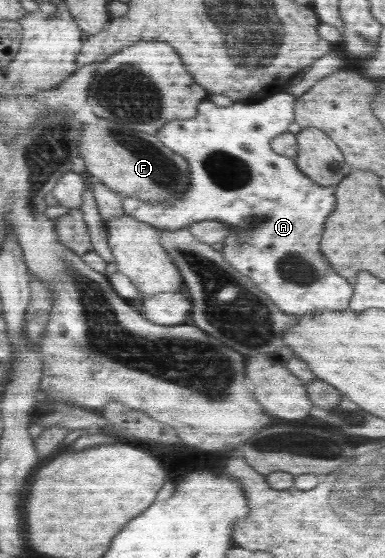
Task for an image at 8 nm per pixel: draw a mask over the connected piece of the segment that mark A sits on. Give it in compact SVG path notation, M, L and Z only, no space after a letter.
M282 91L263 100L235 102L228 107L219 107L211 101L201 102L197 115L165 123L165 127L155 133L165 147L182 155L189 164L188 188L172 202L145 203L137 196L121 196L124 213L159 230L177 231L209 219L222 221L233 232L219 246L227 263L249 277L281 311L311 315L318 312L317 309L347 309L354 285L331 267L320 250L325 220L336 206L334 186L317 185L295 165L292 157L281 155L270 146L272 139L294 122L295 101L293 95Z

